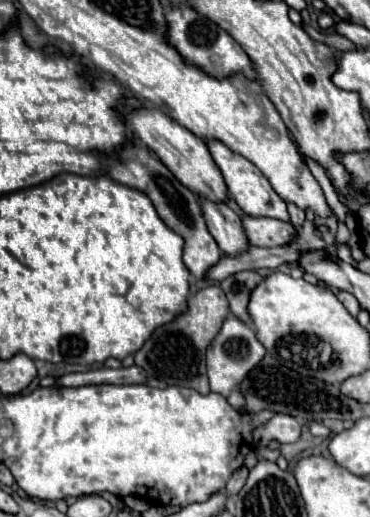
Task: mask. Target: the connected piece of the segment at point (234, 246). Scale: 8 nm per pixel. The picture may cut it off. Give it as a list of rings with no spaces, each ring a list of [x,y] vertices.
[[[201,199],[201,209],[209,233],[215,237],[219,249],[225,255],[239,255],[249,247],[249,241],[241,227],[241,219],[227,203]]]

